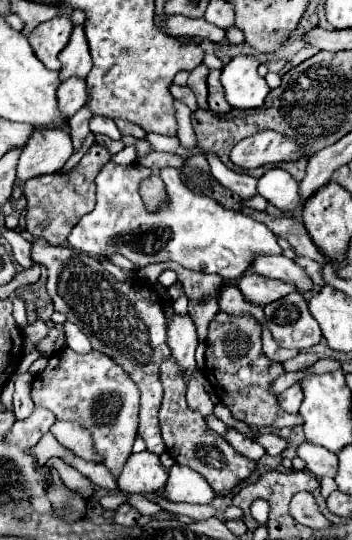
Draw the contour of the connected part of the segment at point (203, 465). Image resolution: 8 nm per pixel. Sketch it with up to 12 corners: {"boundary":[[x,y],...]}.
{"boundary":[[159,367],[161,435],[175,463],[233,491],[257,461],[237,453],[185,401],[183,369]]}

